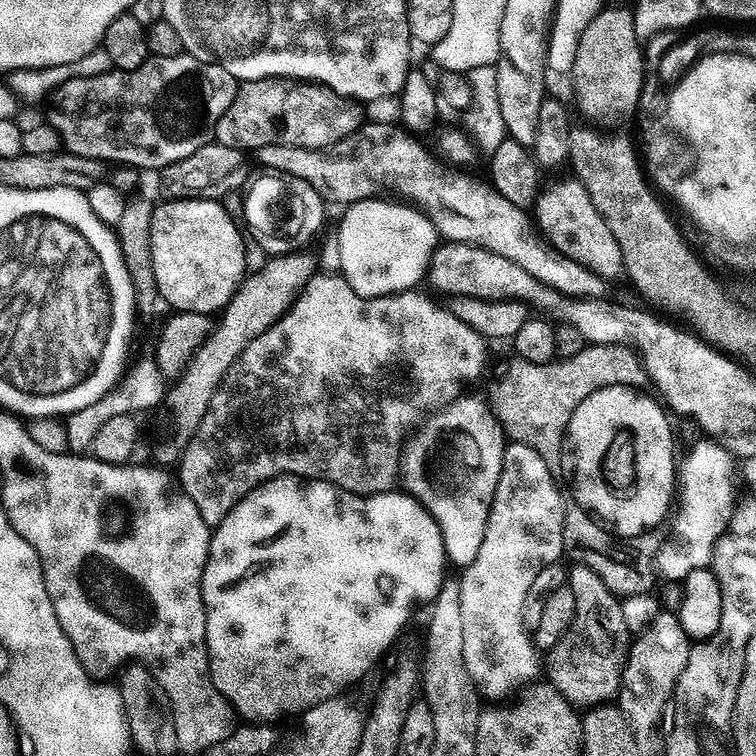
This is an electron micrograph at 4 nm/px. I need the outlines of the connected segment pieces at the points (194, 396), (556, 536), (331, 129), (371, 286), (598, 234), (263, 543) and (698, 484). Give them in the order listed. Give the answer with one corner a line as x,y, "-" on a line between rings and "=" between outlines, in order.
308,254
272,256
265,262
262,271
248,272
245,275
244,281
240,283
238,290
232,295
228,305
219,313
218,319
220,321
218,319
215,321
212,331
204,337
202,346
198,346
198,350
192,355
190,362
184,368
184,373
177,376
171,387
167,389
162,401
162,408
168,411
168,424
172,427
172,432
162,433
152,444
152,456
156,459
153,461
157,465
175,465
179,461
184,454
184,447
194,438
194,434
210,406
210,398
214,398
214,394
218,390
220,383
223,382
225,374
230,370
230,366
240,357
242,350
246,350
246,346
250,346
250,342
254,338
258,338
258,334
262,334
271,324
278,322
278,318
292,307
293,300
300,295
300,289
304,287
304,284
314,275
318,268
317,261
313,257
311,260
310,257
304,255
=
515,442
505,447
502,474
494,490
482,547
474,562
463,565
464,574
458,578
462,602
462,658
466,658
466,670
485,701
510,695
515,688
530,683
542,672
542,656
529,625
524,622
524,607
530,586
534,586
534,578
538,578
538,570
557,563
565,555
562,530
566,496
562,488
560,493
556,479
536,448
=
283,78
246,80
237,87
230,110
218,118
214,140
222,146
234,146
241,150
259,150
275,144
325,148
346,138
365,123
366,117
360,108
363,107
357,101
331,92
322,84
=
376,197
349,205
338,230
336,245
341,253
340,274
356,294
388,296
411,291
425,277
440,235
433,222
415,205
=
569,178
556,180
549,188
547,185
536,197
534,224
539,235
549,245
552,243
551,247
565,259
581,264
609,282
615,281
615,276
624,272
622,250
618,250
618,242
614,242
614,234
610,234
610,226
606,226
602,214
598,214
590,194
586,194
586,186
582,186
580,180
=
276,476
272,480
268,480
264,484
258,485
254,490
250,490
250,494
246,494
246,498
242,498
238,502
238,506
234,506
234,510
230,510
230,514
226,514
226,518
222,518
220,524
215,525
214,531
211,533
208,542
208,561
204,567
202,574
202,582
200,583
200,593
204,599
204,609
206,610
206,642
208,643
208,669
212,675
212,681
216,689
232,703
232,711
237,717
243,718
248,722
277,722
283,716
299,717
305,712
309,712
314,706
318,706
322,702
332,700
335,696
347,693
351,684
356,684
372,667
376,664
376,659
391,646
396,640
396,635
404,628
404,623
408,620
408,615
412,612
415,604
427,605
436,599
438,590
444,585
446,573
444,573
444,564
446,565
446,557
444,555
444,539
438,530
438,522
434,522
434,518
424,509
414,497
405,494
400,490
383,492
377,496
359,496
353,492
342,490
338,486
334,486
325,480
305,480
303,476
=
712,438
700,439
704,440
698,441
689,450
684,464
682,460
679,465
678,507
671,521
672,533
668,538
666,536
654,556
657,573
668,582
682,582
694,570
711,565
716,544
727,532
738,504
736,484
732,481
732,471
735,473
738,468
737,461
723,443

